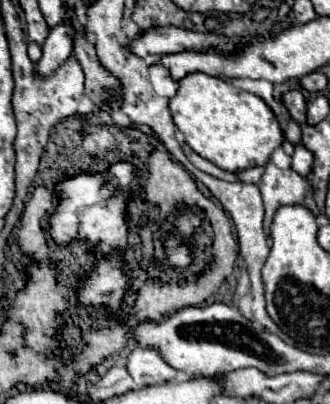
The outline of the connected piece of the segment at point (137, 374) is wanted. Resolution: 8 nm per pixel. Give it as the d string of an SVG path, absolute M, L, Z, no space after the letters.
M136 347L126 355L126 371L138 387L166 383L176 375L176 369L172 369L156 351L142 347Z

